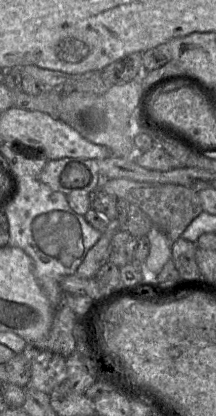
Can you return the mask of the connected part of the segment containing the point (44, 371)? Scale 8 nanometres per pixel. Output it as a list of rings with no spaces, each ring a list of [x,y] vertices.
[[[29,343],[23,350],[23,355],[29,356],[31,363],[31,379],[29,381],[29,387],[35,388],[46,394],[50,394],[56,387],[61,385],[67,378],[67,366],[66,358],[60,354],[52,352],[48,349],[37,349],[32,347]]]

